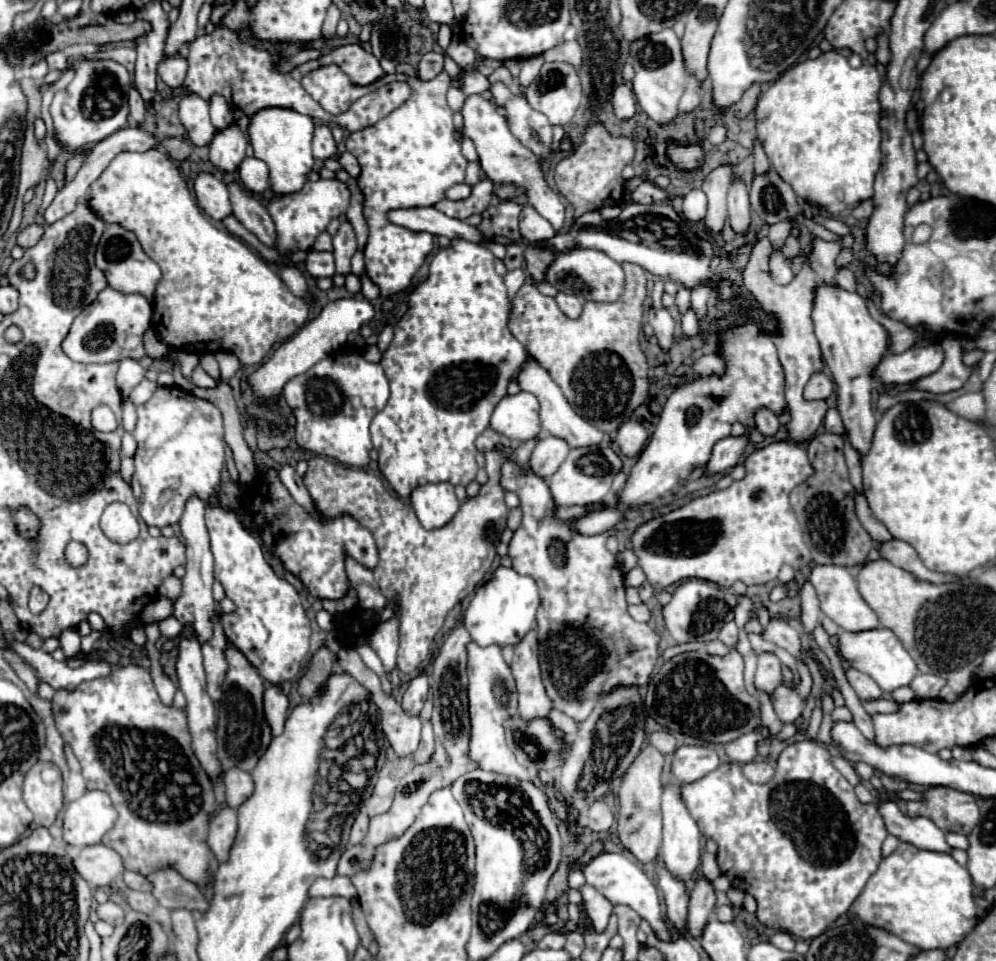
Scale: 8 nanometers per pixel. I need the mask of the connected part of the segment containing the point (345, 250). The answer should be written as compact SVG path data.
M344 221L334 237L334 259L336 259L336 273L348 275L350 273L350 259L356 251L356 237L352 225Z

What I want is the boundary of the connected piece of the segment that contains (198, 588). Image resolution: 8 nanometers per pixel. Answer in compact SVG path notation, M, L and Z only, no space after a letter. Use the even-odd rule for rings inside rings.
M192 495L184 507L184 515L180 519L180 529L184 535L184 543L186 543L186 575L182 579L184 591L182 595L174 601L174 617L180 623L192 623L194 631L198 633L200 641L208 641L212 637L212 615L214 615L214 597L212 597L212 551L210 551L210 535L208 535L208 527L204 521L204 511L206 511L206 503L204 499Z

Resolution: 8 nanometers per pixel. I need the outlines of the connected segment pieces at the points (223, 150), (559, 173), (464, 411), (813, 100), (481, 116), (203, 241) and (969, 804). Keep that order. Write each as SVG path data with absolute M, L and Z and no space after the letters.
M236 123L220 129L210 143L212 165L218 171L234 171L246 157L246 145L246 137Z
M596 123L586 129L582 143L566 155L554 171L554 181L558 191L574 205L574 217L584 215L586 211L600 209L604 201L624 201L624 179L622 169L634 159L634 141L630 137L612 137L602 123Z
M454 239L448 249L440 249L434 255L434 259L430 263L430 273L428 273L426 281L422 281L414 289L414 293L410 295L408 311L396 323L396 327L394 327L394 339L392 339L390 347L382 353L382 359L380 359L380 365L384 367L384 373L386 373L386 377L390 381L390 399L388 399L386 407L374 417L374 423L370 425L372 443L374 443L374 449L378 449L378 455L380 455L378 457L378 469L386 477L386 481L390 483L390 487L402 499L408 499L408 495L412 493L412 489L418 487L418 485L424 485L424 483L440 483L440 481L446 481L446 483L452 483L452 485L464 485L466 487L470 481L474 481L476 471L478 471L474 441L488 427L490 415L492 415L496 403L506 395L508 383L512 381L514 373L528 359L528 353L526 353L524 345L508 329L508 313L510 313L508 293L506 293L504 279L494 271L494 255L484 245L476 245L476 243L470 243L470 241L464 241L464 239Z
M828 51L828 53L822 53L818 59L806 59L794 67L790 67L778 81L774 81L758 99L758 107L756 107L756 129L758 129L758 139L760 143L764 145L764 151L772 163L772 167L778 171L778 175L792 185L794 193L812 203L812 205L820 205L824 207L828 213L842 213L842 211L850 211L854 209L860 201L864 199L870 199L874 195L874 177L876 177L876 171L880 169L880 127L878 127L878 121L880 121L880 103L878 103L878 91L880 91L880 75L878 71L870 65L870 63L864 63L860 65L858 69L850 67L848 59L836 51Z
M468 95L462 107L462 117L464 117L464 135L468 135L478 151L480 165L484 173L496 183L516 183L516 187L522 187L528 195L530 205L546 219L552 223L556 231L564 229L564 205L560 197L548 187L544 181L544 175L540 171L540 161L532 151L528 151L524 145L518 143L518 139L508 131L508 123L502 115L496 113L494 105L486 101L482 95Z
M162 149L118 153L90 185L86 203L106 225L118 223L136 233L144 253L162 269L162 279L154 299L154 323L160 329L166 329L156 333L172 351L188 351L196 355L232 351L242 365L258 365L276 341L292 337L306 323L306 301L292 295L280 281L278 273L260 255L250 251L238 237L214 227L202 209L198 211L178 167Z
M934 787L924 793L924 801L910 801L906 805L906 815L928 817L942 831L960 833L966 837L980 819L974 795L950 787Z

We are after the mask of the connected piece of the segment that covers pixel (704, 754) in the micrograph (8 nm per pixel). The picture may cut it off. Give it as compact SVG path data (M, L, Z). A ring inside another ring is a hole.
M678 747L672 757L672 775L680 783L694 783L720 765L718 753L708 747Z

